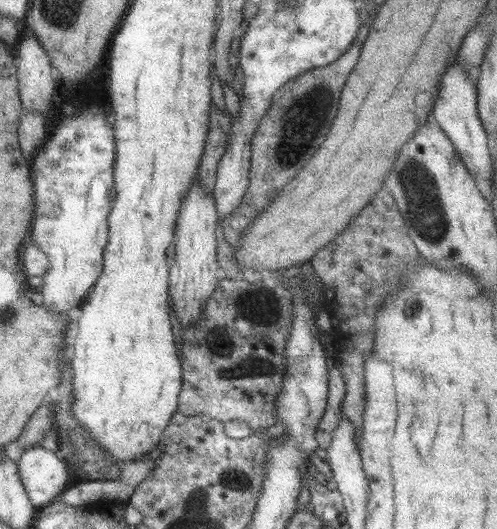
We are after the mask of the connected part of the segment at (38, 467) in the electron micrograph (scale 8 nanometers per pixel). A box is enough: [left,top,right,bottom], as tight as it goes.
[17,446,68,510]

